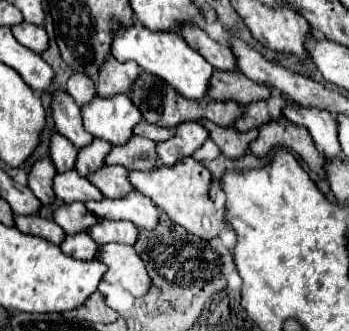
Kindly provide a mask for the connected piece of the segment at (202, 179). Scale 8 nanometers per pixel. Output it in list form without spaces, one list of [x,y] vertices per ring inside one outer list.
[[[186,156],[178,160],[174,166],[158,166],[150,172],[138,172],[130,170],[128,180],[134,186],[134,190],[148,196],[154,206],[162,208],[172,222],[184,226],[190,234],[196,234],[204,240],[210,240],[220,234],[222,230],[222,214],[214,210],[214,202],[208,198],[208,186],[210,186],[210,172],[196,162],[192,156]]]

